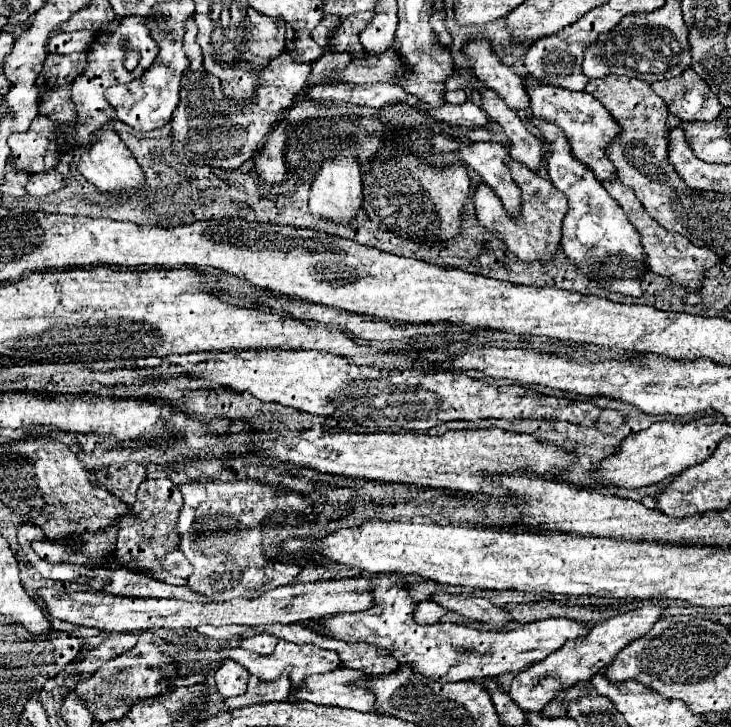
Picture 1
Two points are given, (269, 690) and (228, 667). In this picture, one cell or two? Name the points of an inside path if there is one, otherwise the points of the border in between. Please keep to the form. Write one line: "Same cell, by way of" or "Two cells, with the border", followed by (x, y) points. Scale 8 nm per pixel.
Two cells, with the border (220, 700), (229, 699), (230, 697), (237, 697), (238, 695), (243, 695), (244, 693), (246, 693), (248, 679), (251, 674)

